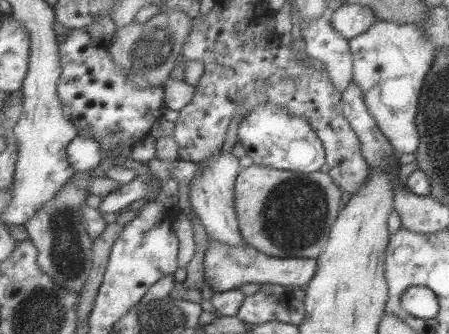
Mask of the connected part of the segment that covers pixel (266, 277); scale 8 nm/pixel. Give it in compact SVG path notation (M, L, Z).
M209 239L202 266L204 283L209 285L214 293L231 291L245 283L272 283L305 289L317 273L318 260L315 258L277 258L259 252L252 246L231 247L231 245Z

